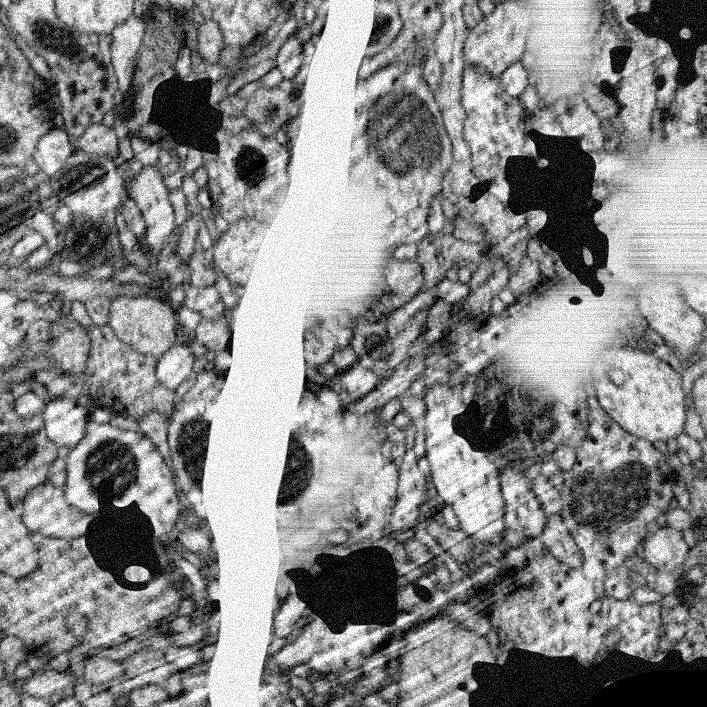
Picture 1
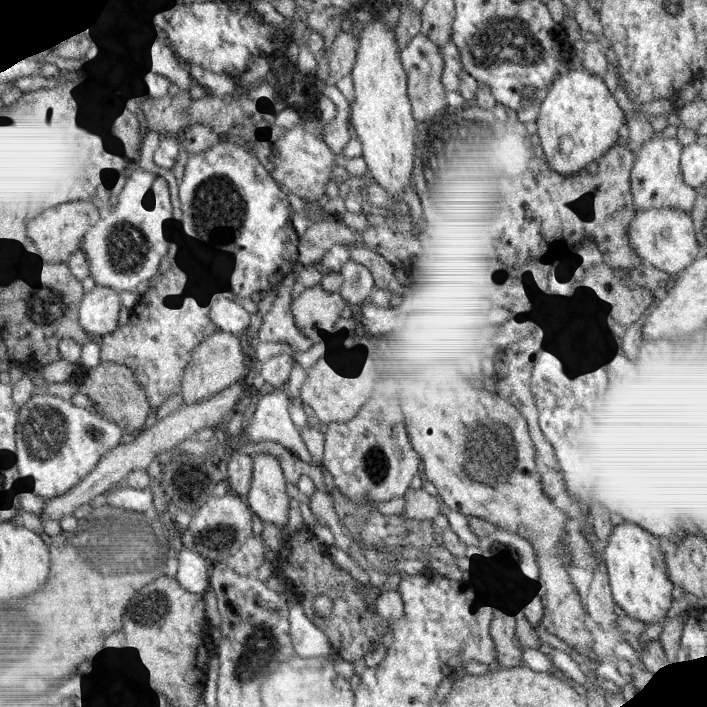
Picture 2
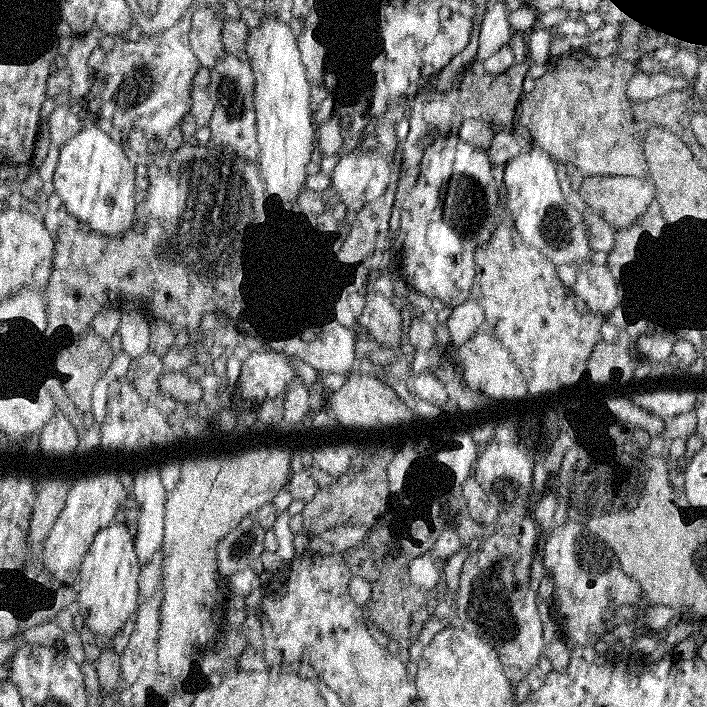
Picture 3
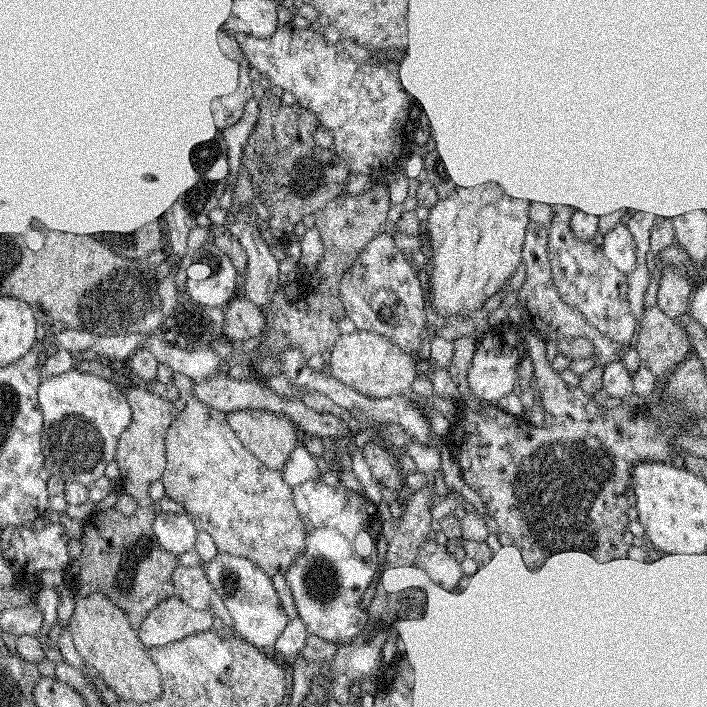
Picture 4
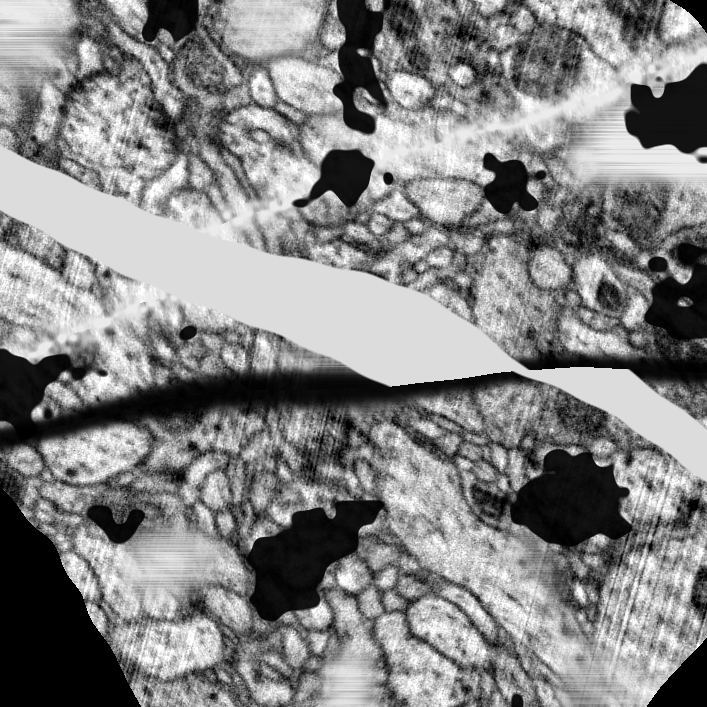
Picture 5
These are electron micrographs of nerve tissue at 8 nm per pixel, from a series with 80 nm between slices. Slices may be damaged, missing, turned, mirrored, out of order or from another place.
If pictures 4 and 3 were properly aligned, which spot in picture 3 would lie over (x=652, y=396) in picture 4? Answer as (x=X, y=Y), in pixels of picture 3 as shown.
(x=100, y=311)

